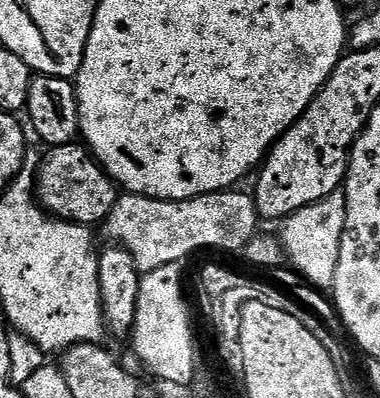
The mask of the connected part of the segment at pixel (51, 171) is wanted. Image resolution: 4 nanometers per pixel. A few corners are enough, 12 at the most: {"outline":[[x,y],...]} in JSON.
{"outline":[[84,145],[48,149],[34,179],[41,207],[88,228],[119,190]]}

